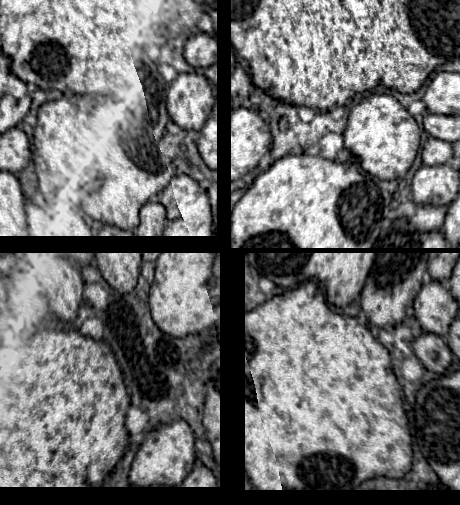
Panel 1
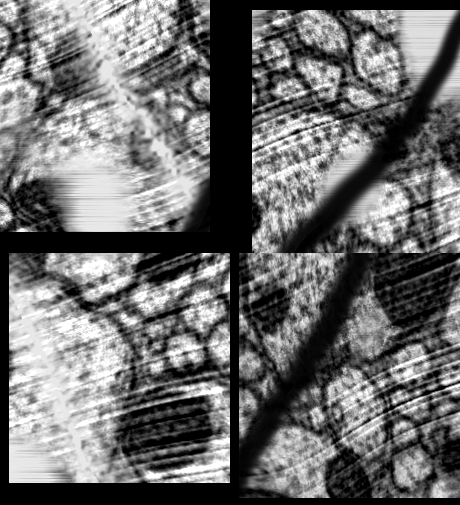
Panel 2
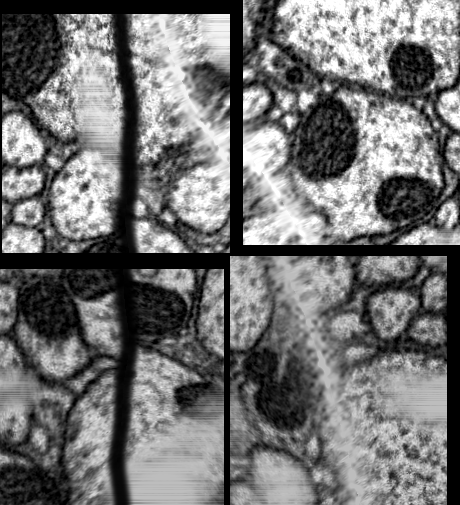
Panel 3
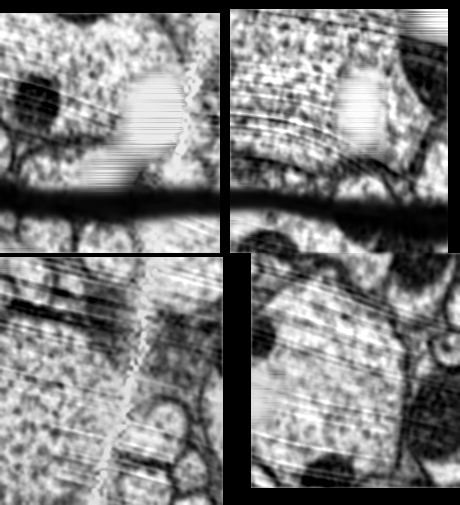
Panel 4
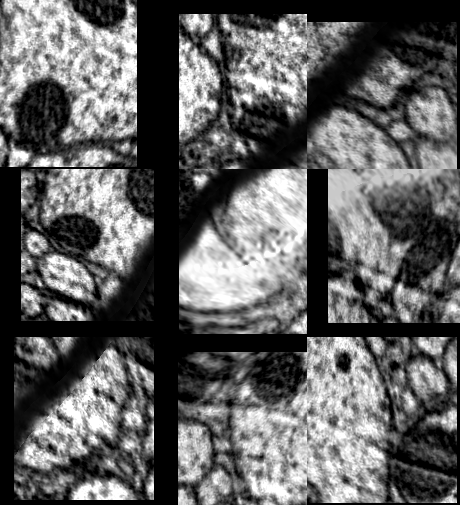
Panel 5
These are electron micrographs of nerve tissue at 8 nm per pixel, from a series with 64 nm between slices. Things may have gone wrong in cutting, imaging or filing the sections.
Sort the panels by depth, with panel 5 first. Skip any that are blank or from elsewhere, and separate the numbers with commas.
5, 2, 3, 1, 4

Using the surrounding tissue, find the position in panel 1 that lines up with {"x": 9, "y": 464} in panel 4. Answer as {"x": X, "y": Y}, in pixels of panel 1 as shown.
{"x": 4, "y": 479}

